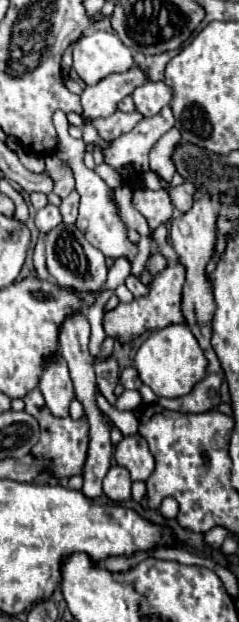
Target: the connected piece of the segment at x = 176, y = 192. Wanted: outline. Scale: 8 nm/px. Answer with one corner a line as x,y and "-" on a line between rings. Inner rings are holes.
161,177
160,179
162,187
168,191
168,195
170,195
170,199
172,199
172,205
174,205
180,213
186,213
186,211
192,207
194,185
192,185
192,183
184,183
184,185
180,185
180,187
172,187

